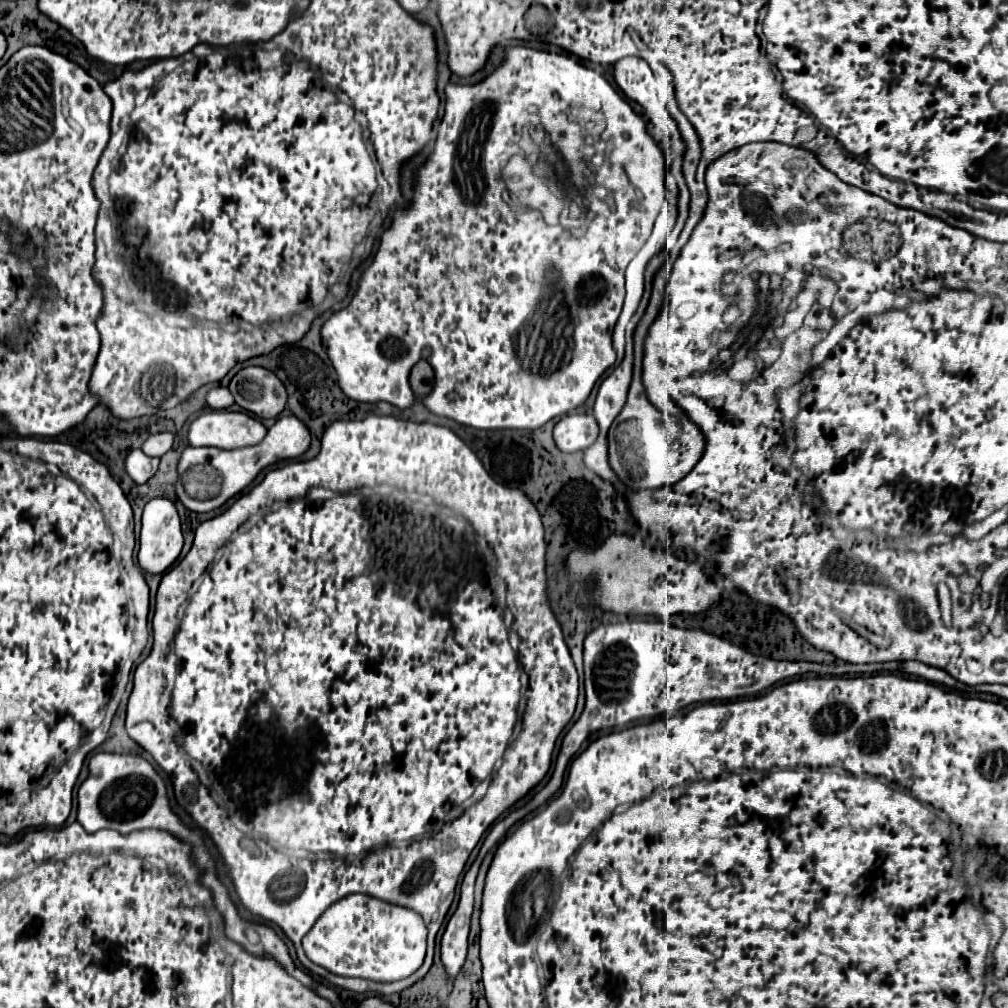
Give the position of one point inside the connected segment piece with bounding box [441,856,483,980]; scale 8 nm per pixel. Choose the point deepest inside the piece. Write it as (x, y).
(454, 944)

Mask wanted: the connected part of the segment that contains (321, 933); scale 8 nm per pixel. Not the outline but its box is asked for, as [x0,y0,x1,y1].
[303,896,427,984]

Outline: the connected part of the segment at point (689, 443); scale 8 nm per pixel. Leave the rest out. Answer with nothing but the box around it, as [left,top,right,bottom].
[609,356,703,490]

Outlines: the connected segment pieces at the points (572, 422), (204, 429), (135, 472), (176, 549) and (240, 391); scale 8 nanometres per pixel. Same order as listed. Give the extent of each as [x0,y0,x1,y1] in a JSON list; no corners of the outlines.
[[553,414,597,452],[187,410,267,448],[125,450,159,484],[139,498,183,574],[229,366,287,418]]

